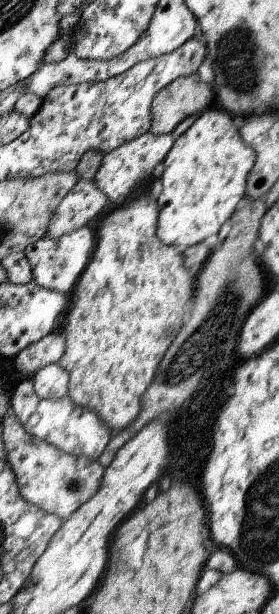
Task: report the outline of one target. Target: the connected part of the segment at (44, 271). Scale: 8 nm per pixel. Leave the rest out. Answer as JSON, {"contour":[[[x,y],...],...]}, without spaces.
{"contour":[[[82,226],[70,234],[64,234],[60,238],[42,238],[32,244],[25,252],[26,259],[32,268],[33,283],[44,289],[58,290],[60,294],[69,294],[75,289],[80,274],[92,259],[92,252],[96,249],[96,235],[88,228]]]}

